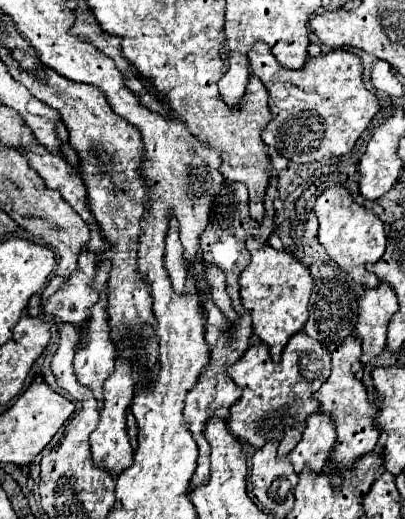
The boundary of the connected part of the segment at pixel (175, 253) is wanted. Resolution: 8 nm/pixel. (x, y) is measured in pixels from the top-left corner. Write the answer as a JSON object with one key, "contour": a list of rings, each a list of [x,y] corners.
{"contour":[[[172,218],[170,220],[170,230],[166,234],[166,254],[164,254],[166,270],[170,274],[172,286],[176,292],[184,292],[184,280],[188,274],[188,268],[182,260],[182,244],[178,238],[178,222]]]}

